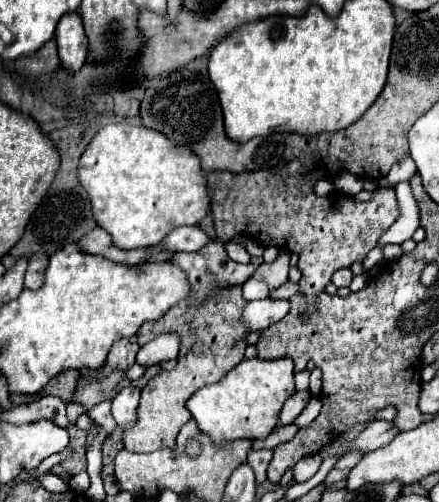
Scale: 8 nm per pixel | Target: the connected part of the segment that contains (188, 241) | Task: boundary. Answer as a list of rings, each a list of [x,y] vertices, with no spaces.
[[[182,226],[178,230],[172,230],[166,238],[164,238],[164,246],[166,250],[176,250],[176,252],[198,252],[204,246],[208,246],[212,242],[212,238],[208,238],[200,226]]]

